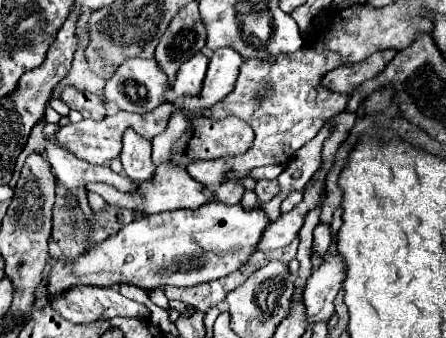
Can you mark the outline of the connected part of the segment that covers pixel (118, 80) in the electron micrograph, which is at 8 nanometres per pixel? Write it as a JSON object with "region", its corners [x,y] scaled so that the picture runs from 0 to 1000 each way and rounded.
{"region":[[[285,172],[276,189],[267,189],[253,213],[253,225],[235,249],[235,290],[244,302],[258,302],[267,325],[285,331],[312,331],[330,337],[357,308],[374,302],[374,272],[370,272],[370,225],[357,213],[357,195],[348,178],[325,178],[325,172]]]}

